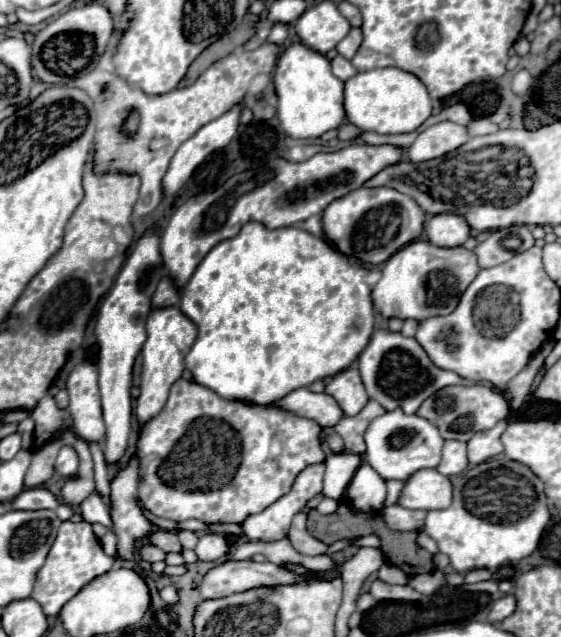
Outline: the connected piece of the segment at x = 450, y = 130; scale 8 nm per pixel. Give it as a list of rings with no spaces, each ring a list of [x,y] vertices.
[[[441,121],[419,133],[415,143],[407,149],[407,157],[413,163],[423,163],[429,159],[443,157],[445,153],[455,151],[467,141],[469,141],[467,127],[451,121]]]

